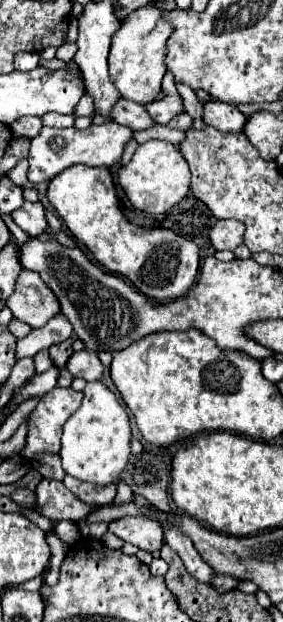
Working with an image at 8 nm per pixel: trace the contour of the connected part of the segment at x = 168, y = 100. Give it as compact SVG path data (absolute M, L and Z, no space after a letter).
M167 73L163 77L163 91L165 91L165 97L161 101L155 101L153 105L147 105L145 109L149 111L149 115L161 123L161 125L167 125L173 117L177 117L179 113L183 113L183 97L179 95L179 91L175 89L175 83L173 83L173 77L171 73Z

